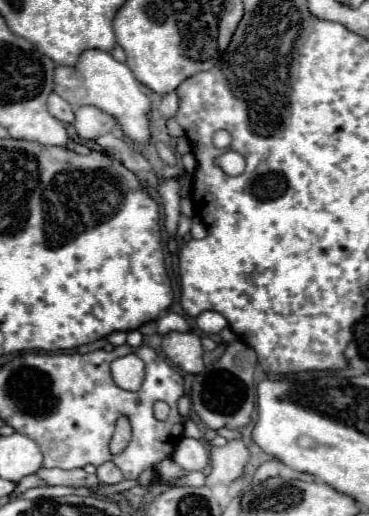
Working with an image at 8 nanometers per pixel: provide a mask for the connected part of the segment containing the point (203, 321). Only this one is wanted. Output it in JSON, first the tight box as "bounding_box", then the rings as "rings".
{"bounding_box":[197,311,227,333],"rings":[[[203,311],[197,317],[197,327],[203,333],[219,333],[221,329],[227,327],[227,319],[217,311]]]}

